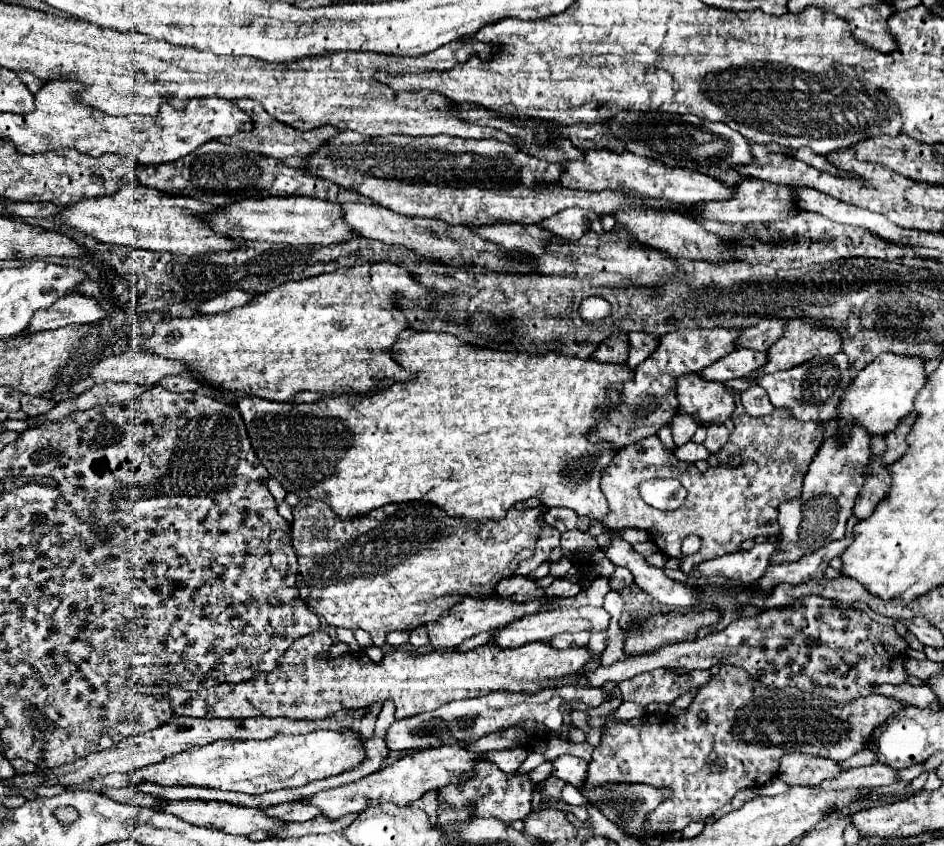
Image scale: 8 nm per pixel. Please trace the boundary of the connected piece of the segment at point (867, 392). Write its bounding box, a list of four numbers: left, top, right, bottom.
[838,353,926,435]

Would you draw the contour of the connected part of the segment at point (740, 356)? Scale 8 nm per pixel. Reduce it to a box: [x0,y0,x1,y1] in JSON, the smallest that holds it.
[702,349,768,381]

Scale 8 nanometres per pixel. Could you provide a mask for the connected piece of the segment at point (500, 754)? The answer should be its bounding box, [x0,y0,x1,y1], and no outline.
[485,747,531,773]

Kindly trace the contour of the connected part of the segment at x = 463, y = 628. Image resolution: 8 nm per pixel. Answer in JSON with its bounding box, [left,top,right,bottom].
[426,595,558,647]

